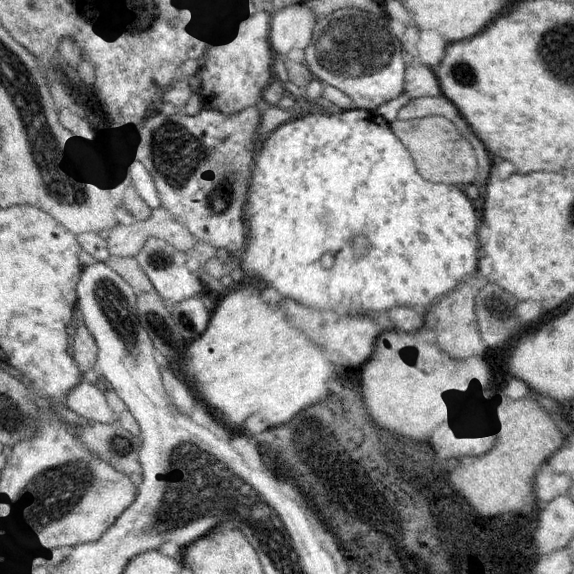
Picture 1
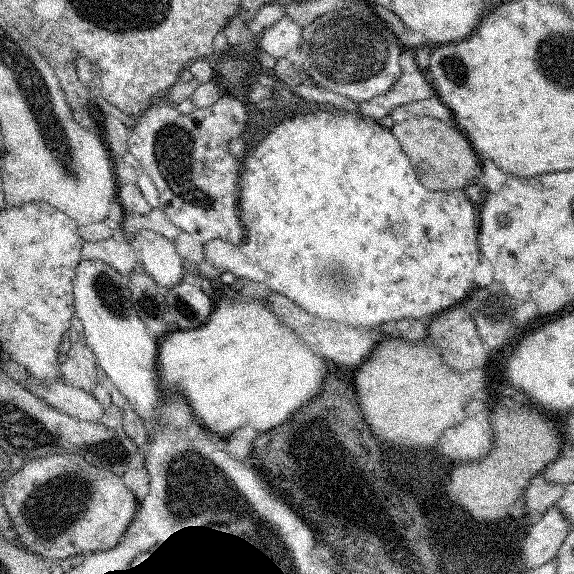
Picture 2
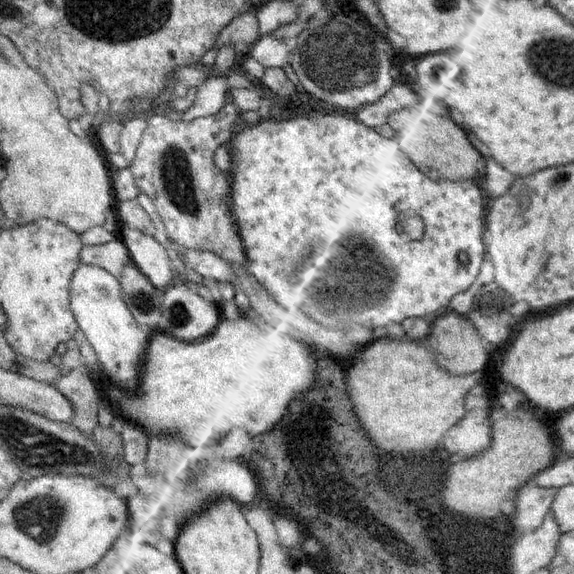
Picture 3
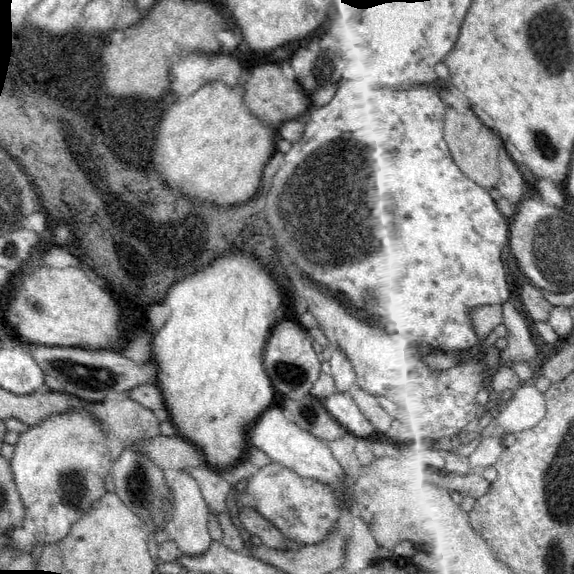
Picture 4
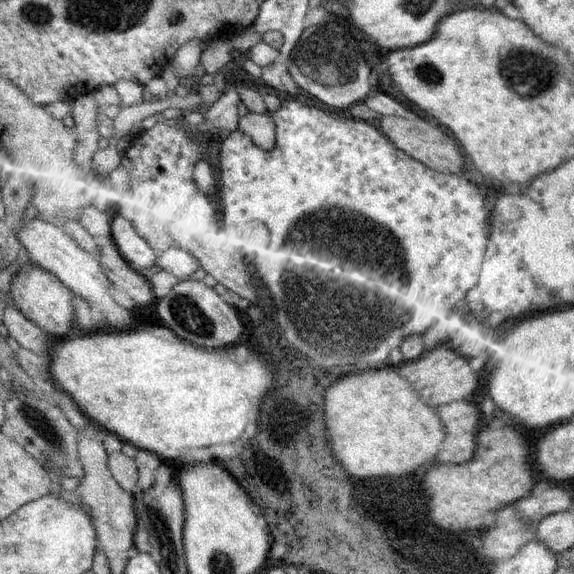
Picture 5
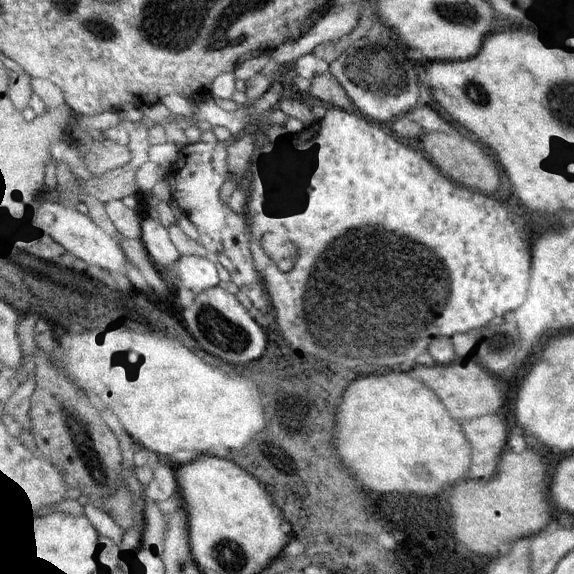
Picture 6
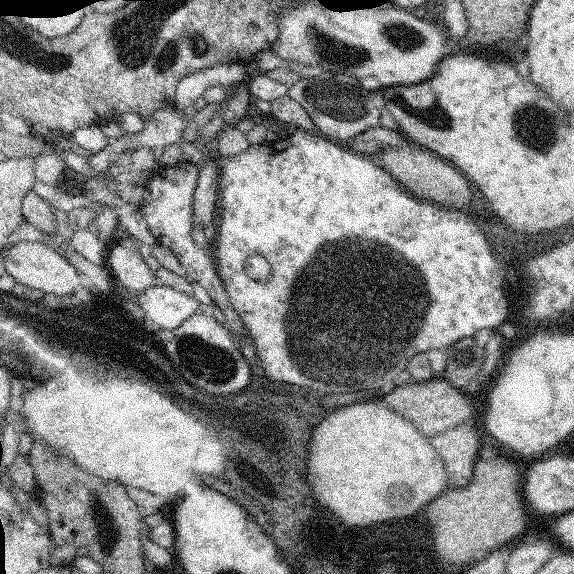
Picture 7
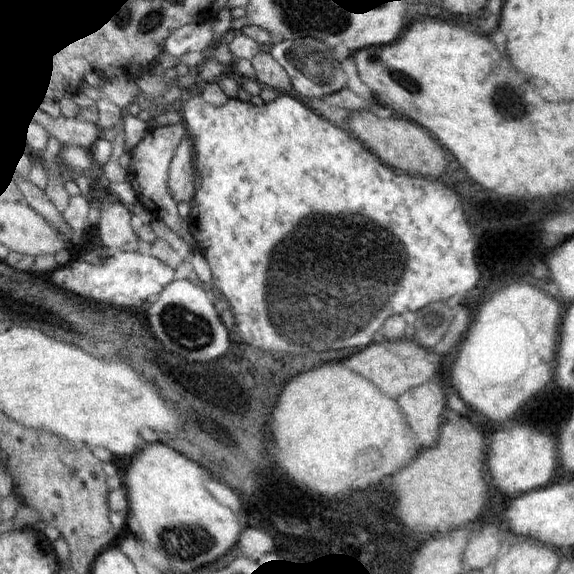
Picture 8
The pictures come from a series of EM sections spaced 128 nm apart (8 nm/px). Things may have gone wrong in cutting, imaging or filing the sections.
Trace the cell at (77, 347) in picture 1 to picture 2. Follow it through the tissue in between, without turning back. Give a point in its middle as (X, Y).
(79, 370)

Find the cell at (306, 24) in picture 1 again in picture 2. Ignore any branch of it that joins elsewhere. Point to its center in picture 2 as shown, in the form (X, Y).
(288, 36)

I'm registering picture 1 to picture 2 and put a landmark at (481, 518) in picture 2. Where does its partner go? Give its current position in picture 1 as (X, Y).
(483, 517)

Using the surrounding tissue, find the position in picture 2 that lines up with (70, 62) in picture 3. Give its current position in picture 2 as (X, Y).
(73, 56)

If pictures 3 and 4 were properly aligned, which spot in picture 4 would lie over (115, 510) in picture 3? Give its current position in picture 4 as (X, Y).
(90, 406)

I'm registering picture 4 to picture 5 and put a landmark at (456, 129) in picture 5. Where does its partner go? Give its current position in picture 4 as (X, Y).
(488, 116)

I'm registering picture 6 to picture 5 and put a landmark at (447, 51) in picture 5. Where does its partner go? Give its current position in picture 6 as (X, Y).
(500, 67)

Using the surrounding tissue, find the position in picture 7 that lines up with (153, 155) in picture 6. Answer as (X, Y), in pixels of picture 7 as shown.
(125, 183)

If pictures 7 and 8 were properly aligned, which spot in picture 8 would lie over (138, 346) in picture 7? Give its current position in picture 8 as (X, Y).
(120, 309)

